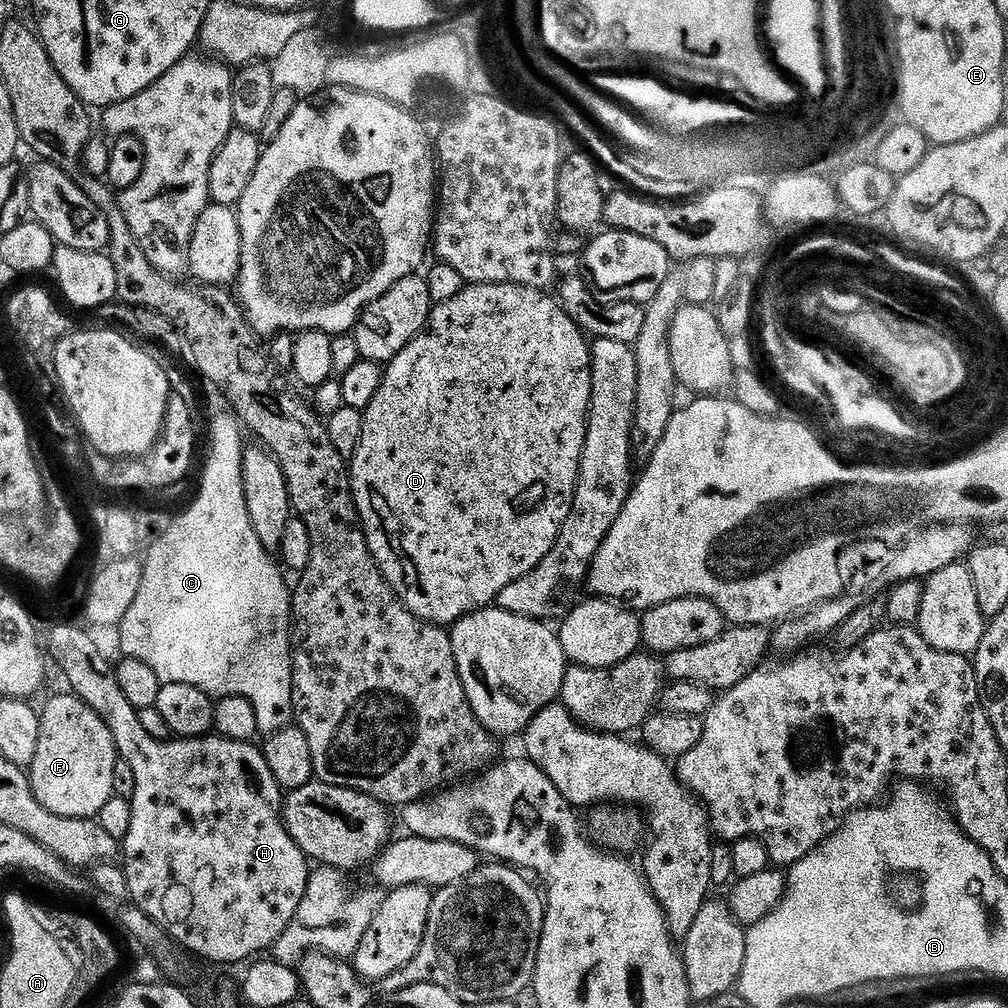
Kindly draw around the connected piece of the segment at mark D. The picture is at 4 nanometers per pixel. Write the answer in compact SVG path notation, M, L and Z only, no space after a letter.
M468 284L464 286L456 296L448 301L437 303L433 307L430 315L427 317L428 329L417 331L416 336L393 360L387 361L386 367L382 372L380 387L370 400L368 407L363 409L362 415L364 421L360 430L360 440L356 443L354 451L350 456L350 475L357 479L355 491L355 500L360 507L360 513L364 518L377 516L378 519L384 520L384 525L380 528L380 540L374 538L368 540L368 549L372 551L372 557L380 565L380 572L388 580L389 586L396 592L396 597L401 600L413 614L423 620L429 620L432 624L441 626L451 626L460 619L466 612L471 612L481 606L488 606L499 597L500 592L510 581L517 579L529 572L552 551L553 544L556 543L561 535L560 519L564 516L564 507L569 507L573 499L578 477L580 475L580 455L584 449L584 439L588 429L588 403L592 397L592 354L590 351L589 341L585 333L581 332L578 325L564 313L555 299L548 297L547 291L538 288L527 288L525 284Z

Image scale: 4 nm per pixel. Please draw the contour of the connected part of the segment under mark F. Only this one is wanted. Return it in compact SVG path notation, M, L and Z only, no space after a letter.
M65 694L65 696L52 696L44 704L44 712L39 713L39 736L36 739L36 748L33 751L30 763L30 779L32 781L32 792L36 796L42 806L46 806L46 810L50 810L50 814L58 814L59 816L66 816L68 818L82 818L87 820L95 817L100 811L100 805L104 803L105 793L100 793L103 788L106 788L106 782L112 779L112 768L115 767L118 753L116 751L116 743L110 734L110 730L106 726L106 722L102 718L98 718L98 714L94 710L90 710L90 706L86 706L76 696Z

